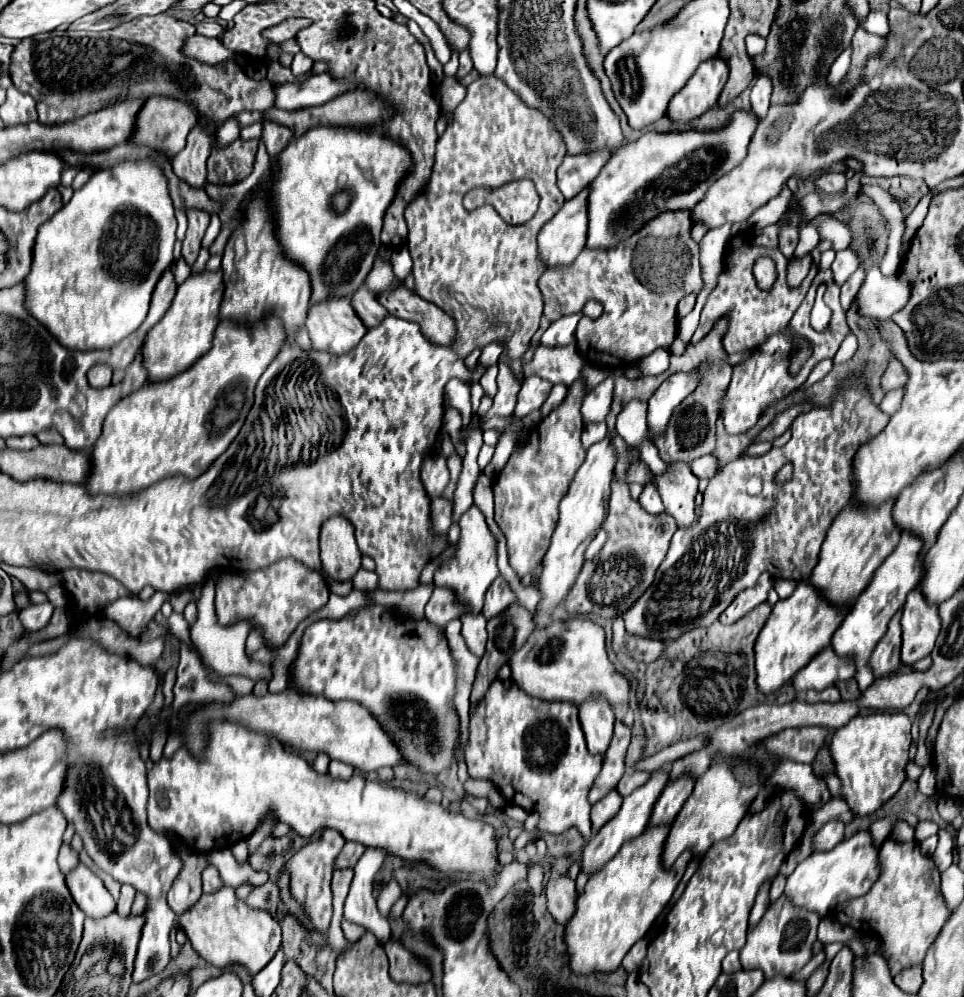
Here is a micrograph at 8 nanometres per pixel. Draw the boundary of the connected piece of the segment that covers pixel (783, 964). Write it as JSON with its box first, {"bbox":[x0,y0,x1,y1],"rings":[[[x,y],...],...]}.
{"bbox":[739,896,821,978],"rings":[[[781,896],[777,902],[769,904],[763,918],[747,930],[747,942],[743,950],[739,952],[739,962],[743,970],[761,968],[765,972],[765,978],[773,978],[777,974],[793,976],[797,970],[801,970],[807,960],[813,956],[811,944],[817,940],[817,926],[821,916],[817,912],[807,912],[805,908],[795,908],[787,896]]]}

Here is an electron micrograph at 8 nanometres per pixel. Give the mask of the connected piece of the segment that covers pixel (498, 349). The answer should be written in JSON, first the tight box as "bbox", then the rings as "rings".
{"bbox":[479,342,503,366],"rings":[[[491,342],[491,344],[487,344],[487,346],[483,348],[483,354],[481,354],[479,362],[485,362],[487,366],[497,364],[497,360],[499,360],[501,354],[503,354],[503,344],[501,344],[501,342]]]}

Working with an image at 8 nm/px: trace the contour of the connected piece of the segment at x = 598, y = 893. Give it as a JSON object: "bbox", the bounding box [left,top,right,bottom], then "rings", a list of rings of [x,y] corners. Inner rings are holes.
{"bbox":[565,826,691,972],"rings":[[[669,826],[645,828],[641,836],[625,842],[621,852],[609,864],[591,874],[577,900],[577,912],[565,928],[565,942],[569,946],[573,972],[613,972],[629,948],[647,934],[655,918],[671,900],[691,860],[691,850],[685,850],[671,868],[665,868],[661,856],[667,836]]]}

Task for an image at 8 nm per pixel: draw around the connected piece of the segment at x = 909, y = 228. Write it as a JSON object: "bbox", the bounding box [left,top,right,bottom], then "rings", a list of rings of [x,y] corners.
{"bbox":[900,192,934,255],"rings":[[[929,192],[916,205],[912,213],[905,220],[905,231],[902,237],[902,244],[900,255],[905,251],[905,246],[910,244],[912,238],[915,236],[917,230],[922,226],[923,221],[927,215],[928,207],[934,194]]]}

